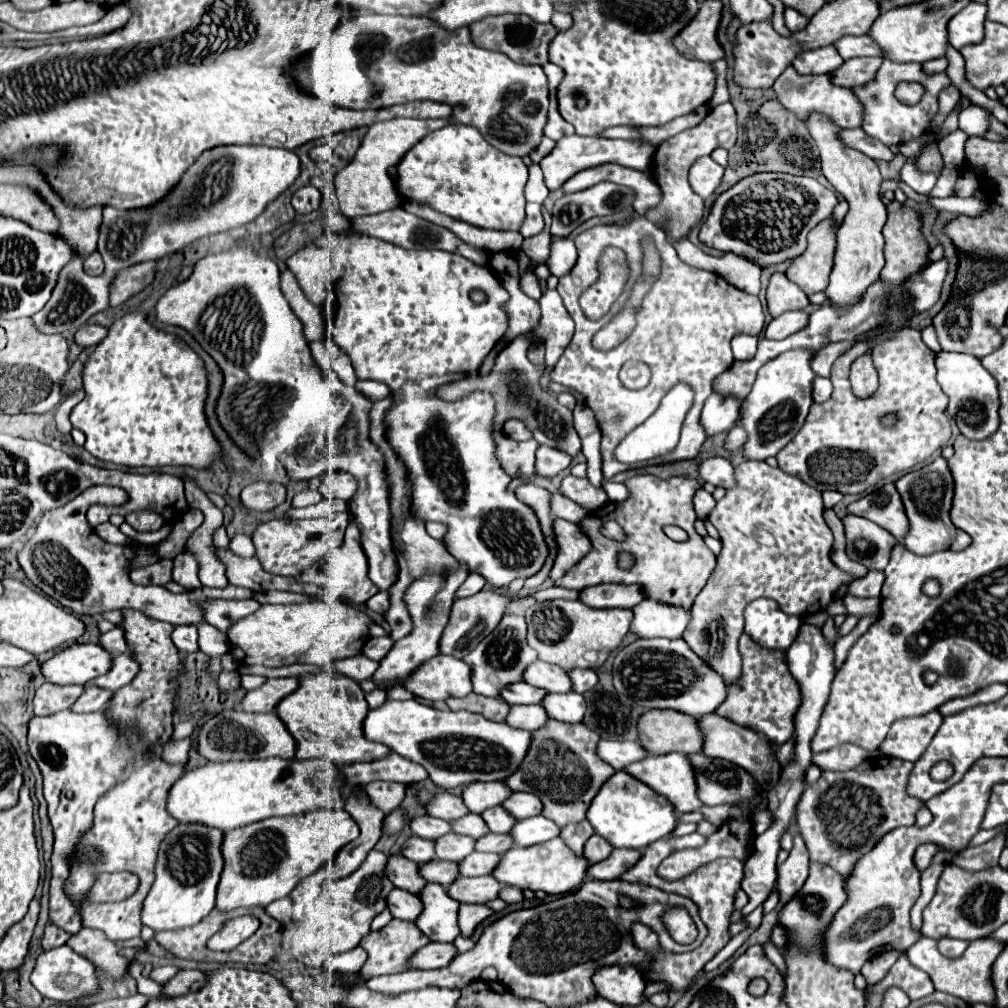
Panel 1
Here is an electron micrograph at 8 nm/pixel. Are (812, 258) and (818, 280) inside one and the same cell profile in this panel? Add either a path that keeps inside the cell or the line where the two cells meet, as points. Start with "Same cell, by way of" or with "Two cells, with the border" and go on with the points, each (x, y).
Same cell, by way of (820, 268)

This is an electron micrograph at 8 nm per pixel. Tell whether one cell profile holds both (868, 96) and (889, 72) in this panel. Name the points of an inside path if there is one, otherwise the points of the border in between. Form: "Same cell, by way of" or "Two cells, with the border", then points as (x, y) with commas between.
Same cell, by way of (880, 88)

